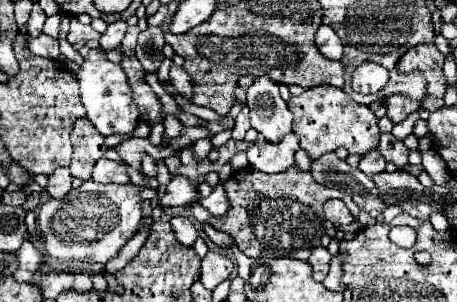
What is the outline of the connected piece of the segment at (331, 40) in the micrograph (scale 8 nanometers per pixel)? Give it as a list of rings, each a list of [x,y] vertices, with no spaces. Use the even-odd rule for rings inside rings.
[[[320,25],[316,31],[316,37],[314,37],[314,43],[326,59],[340,59],[342,57],[342,43],[338,41],[338,35],[334,35],[334,31],[330,31],[330,27]]]

